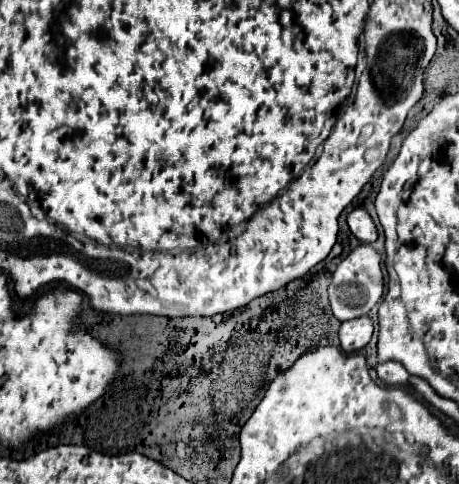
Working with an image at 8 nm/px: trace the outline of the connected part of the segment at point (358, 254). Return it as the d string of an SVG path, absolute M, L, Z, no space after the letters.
M359 245L353 249L335 269L329 285L329 307L339 321L355 319L367 315L369 309L383 295L383 273L381 273L381 255L371 245Z

